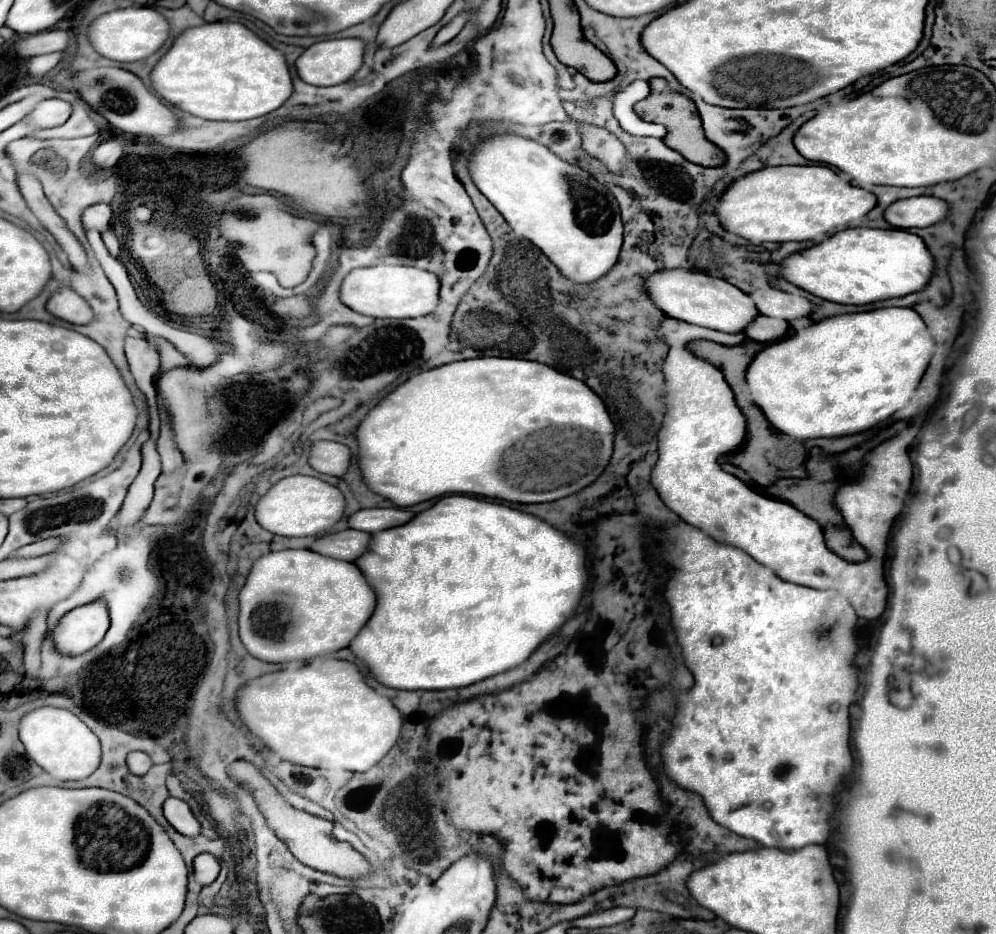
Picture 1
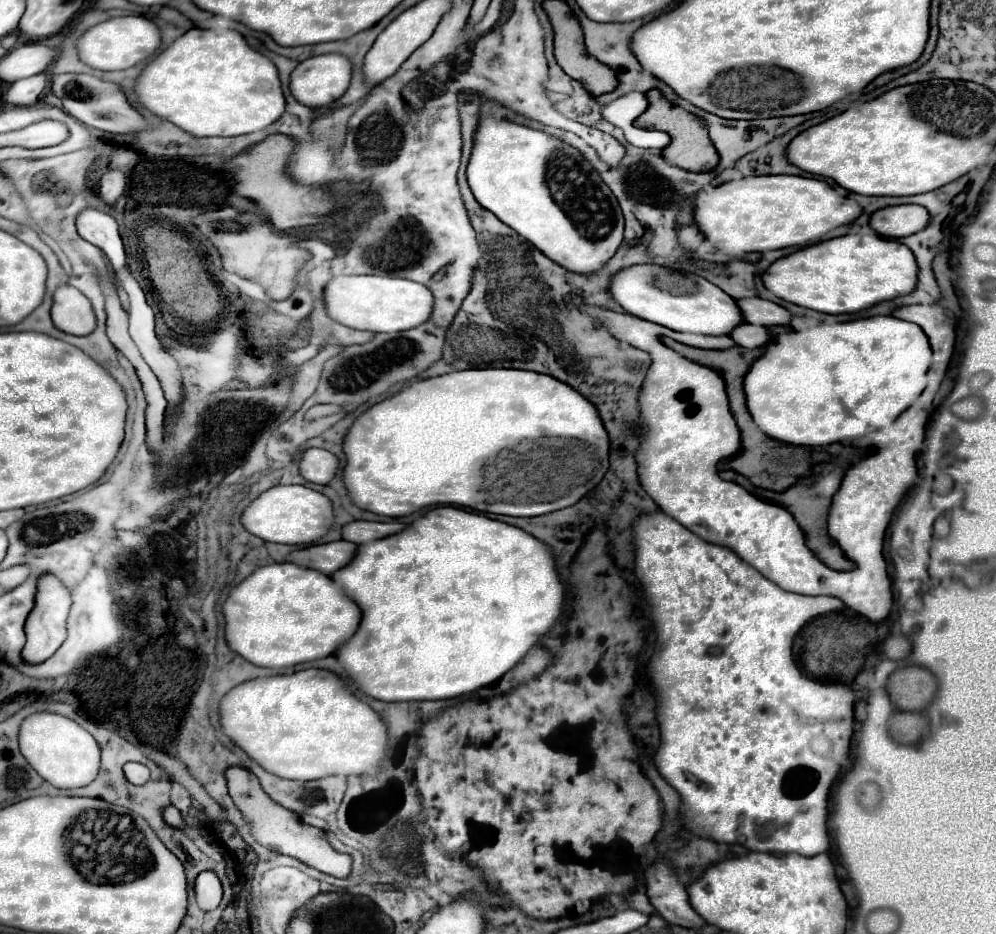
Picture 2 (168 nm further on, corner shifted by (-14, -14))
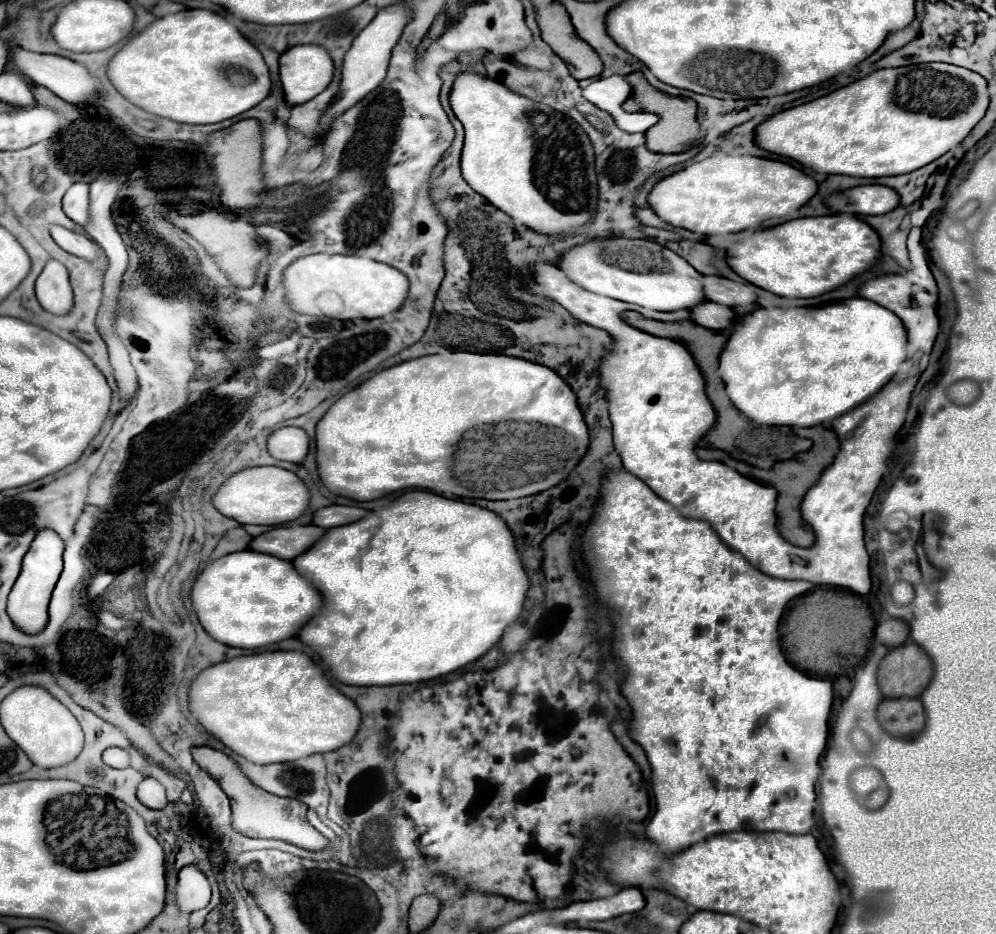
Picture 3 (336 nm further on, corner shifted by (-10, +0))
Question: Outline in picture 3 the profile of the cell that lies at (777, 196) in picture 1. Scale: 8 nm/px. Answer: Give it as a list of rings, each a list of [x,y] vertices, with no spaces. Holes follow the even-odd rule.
[[[713,155],[657,181],[647,197],[653,213],[699,235],[725,235],[789,215],[817,193],[817,183],[783,161],[751,155]]]

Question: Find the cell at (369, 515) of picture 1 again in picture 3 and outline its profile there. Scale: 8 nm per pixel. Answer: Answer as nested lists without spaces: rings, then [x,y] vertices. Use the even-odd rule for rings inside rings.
[[[329,505],[329,507],[321,507],[313,513],[313,525],[323,527],[323,529],[331,529],[331,527],[339,527],[339,525],[347,525],[351,521],[359,521],[367,511],[361,507],[343,507],[343,505]]]

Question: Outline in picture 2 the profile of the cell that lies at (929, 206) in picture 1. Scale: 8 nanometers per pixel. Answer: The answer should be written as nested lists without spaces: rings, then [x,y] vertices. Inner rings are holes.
[[[897,205],[887,207],[871,217],[871,227],[883,237],[903,239],[907,235],[915,235],[915,231],[923,231],[931,223],[931,215],[925,207],[919,205]]]

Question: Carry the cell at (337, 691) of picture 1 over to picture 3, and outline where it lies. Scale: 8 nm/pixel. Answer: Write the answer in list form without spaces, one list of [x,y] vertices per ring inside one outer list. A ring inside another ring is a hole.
[[[263,651],[203,669],[189,685],[191,715],[247,761],[287,763],[347,745],[361,723],[357,705],[339,693],[301,651]]]

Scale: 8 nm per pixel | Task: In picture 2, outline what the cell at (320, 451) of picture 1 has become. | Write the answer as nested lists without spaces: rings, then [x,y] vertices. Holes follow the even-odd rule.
[[[307,449],[301,457],[301,475],[319,485],[329,485],[339,469],[339,459],[325,449]]]

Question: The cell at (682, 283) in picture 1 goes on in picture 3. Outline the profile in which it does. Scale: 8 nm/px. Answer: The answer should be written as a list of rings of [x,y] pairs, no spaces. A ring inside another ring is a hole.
[[[591,239],[583,245],[575,245],[559,257],[559,269],[567,273],[575,285],[619,301],[635,303],[655,311],[691,309],[705,301],[701,273],[695,271],[683,257],[651,239]]]

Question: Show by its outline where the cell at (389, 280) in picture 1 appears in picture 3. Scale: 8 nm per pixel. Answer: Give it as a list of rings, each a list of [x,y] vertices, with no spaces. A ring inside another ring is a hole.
[[[315,253],[299,257],[283,269],[285,301],[295,313],[339,321],[375,319],[395,313],[407,297],[407,277],[397,269],[355,255]]]

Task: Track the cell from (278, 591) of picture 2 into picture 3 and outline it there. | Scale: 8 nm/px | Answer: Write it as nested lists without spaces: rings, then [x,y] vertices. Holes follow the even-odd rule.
[[[249,549],[209,561],[189,593],[201,627],[215,641],[251,651],[295,637],[301,625],[321,607],[319,597],[313,583],[299,575],[289,561]]]

